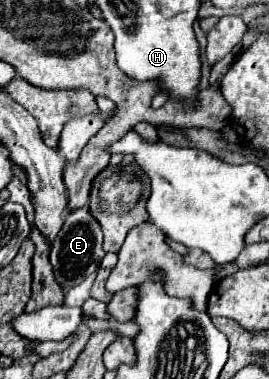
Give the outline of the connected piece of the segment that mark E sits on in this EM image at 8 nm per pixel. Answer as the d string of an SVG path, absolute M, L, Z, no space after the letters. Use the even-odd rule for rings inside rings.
M82 206L78 210L68 210L62 230L58 232L58 238L52 242L50 250L50 264L54 266L54 278L62 288L78 286L86 276L90 276L104 258L102 250L102 232L98 226L98 220L92 216L88 206Z

